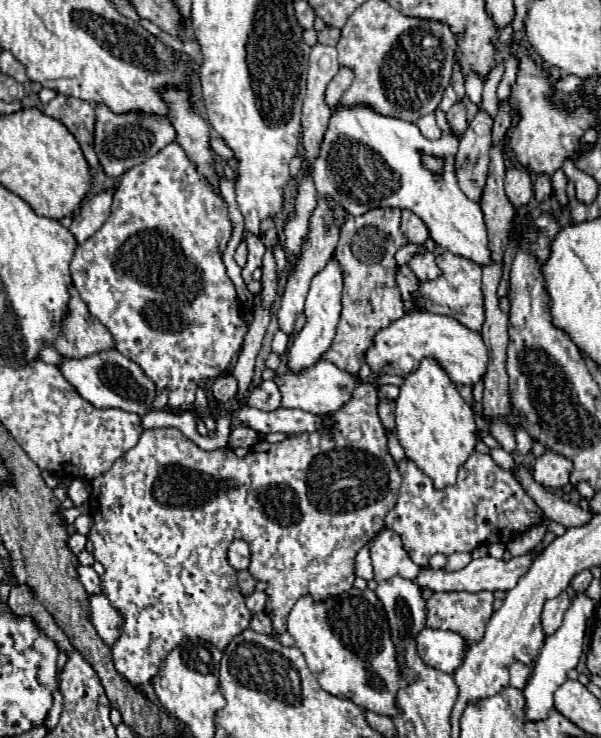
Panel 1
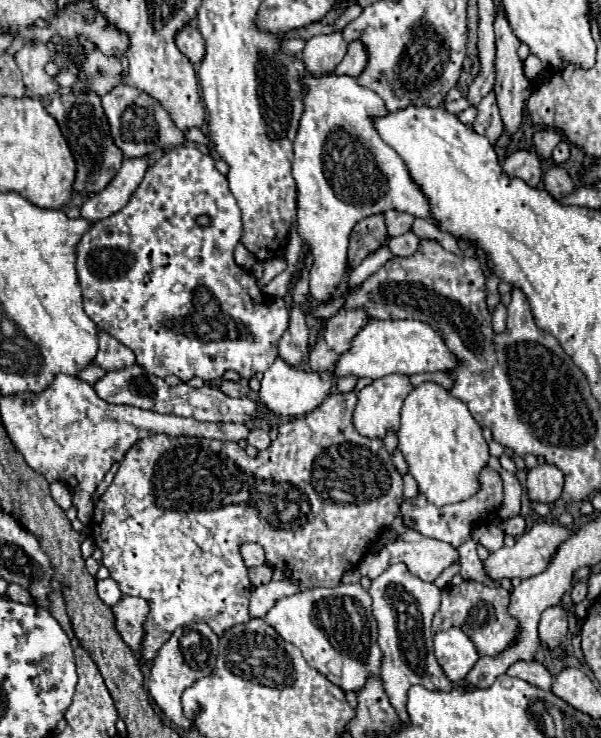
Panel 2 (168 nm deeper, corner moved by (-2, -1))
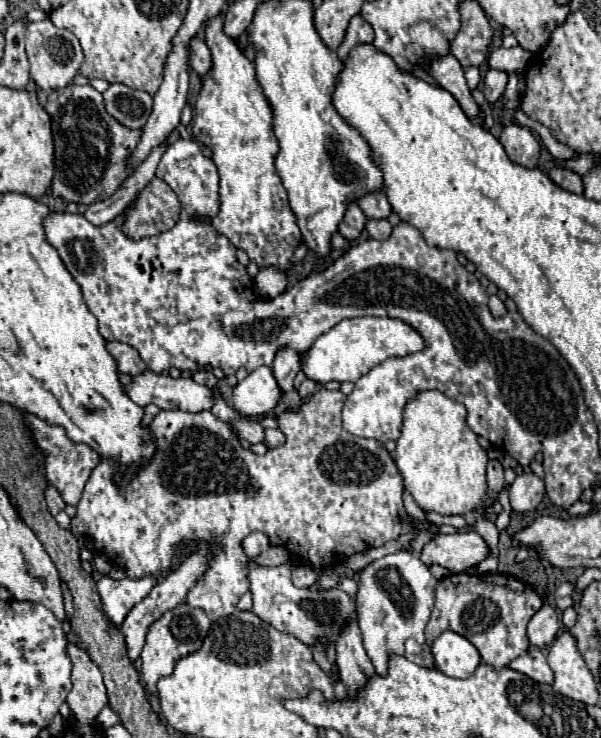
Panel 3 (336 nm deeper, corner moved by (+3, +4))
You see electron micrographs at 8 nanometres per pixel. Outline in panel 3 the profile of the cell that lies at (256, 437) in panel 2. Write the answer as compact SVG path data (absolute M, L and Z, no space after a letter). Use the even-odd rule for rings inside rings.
M266 429L266 445L272 449L272 447L278 447L278 445L282 445L286 441L286 437L284 437L284 433L280 431L280 429Z

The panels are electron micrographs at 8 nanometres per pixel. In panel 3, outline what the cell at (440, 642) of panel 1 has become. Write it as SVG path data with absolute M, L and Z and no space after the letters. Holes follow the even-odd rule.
M444 631L432 645L436 667L450 677L470 677L480 665L478 649L454 631Z

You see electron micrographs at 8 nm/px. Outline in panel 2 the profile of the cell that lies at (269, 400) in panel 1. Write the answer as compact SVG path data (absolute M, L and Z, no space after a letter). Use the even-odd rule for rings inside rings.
M223 380L223 384L219 386L219 390L221 390L223 394L227 394L229 398L245 398L245 396L249 396L247 386L245 386L245 384L241 384L241 382Z

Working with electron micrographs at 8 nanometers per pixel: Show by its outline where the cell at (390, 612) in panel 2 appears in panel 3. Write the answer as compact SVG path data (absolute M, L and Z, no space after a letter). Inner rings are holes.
M400 549L374 563L366 565L358 575L358 593L356 593L356 611L358 625L362 631L364 647L370 661L376 667L378 675L386 675L388 655L404 655L404 641L416 639L424 643L424 627L430 619L434 607L434 589L436 579L430 569L414 553Z

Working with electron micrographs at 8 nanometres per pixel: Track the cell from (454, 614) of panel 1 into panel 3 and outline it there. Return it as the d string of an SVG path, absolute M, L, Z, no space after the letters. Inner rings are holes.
M454 573L444 575L436 587L436 605L432 617L426 625L426 643L432 645L434 639L446 629L462 633L482 655L486 665L494 669L504 669L514 657L520 657L528 649L526 625L530 617L542 607L540 595L518 581L512 575L502 573Z

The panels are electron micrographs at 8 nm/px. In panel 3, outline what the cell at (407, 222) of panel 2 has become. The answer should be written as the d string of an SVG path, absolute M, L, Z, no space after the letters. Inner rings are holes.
M384 191L382 193L366 193L356 203L370 219L386 219L392 213L392 207L390 207Z

